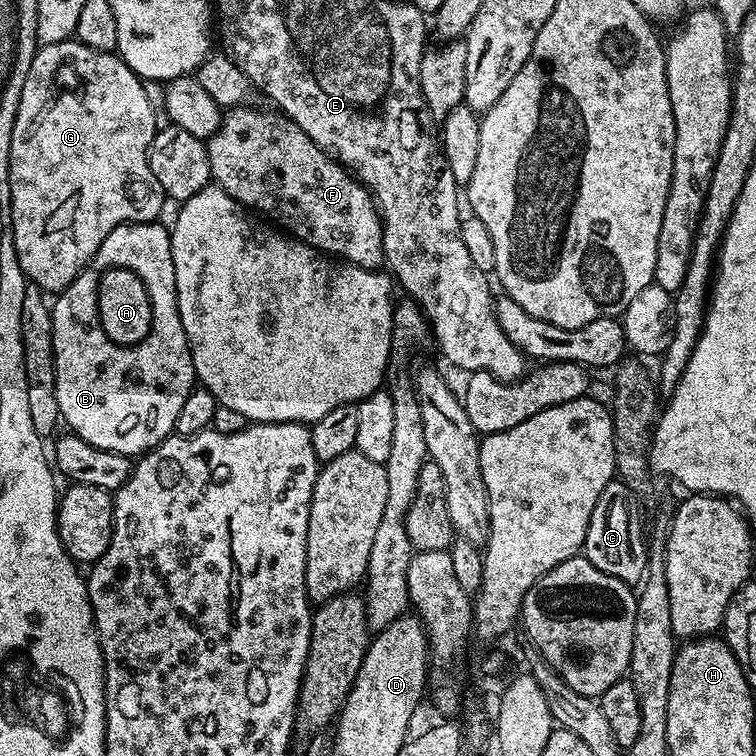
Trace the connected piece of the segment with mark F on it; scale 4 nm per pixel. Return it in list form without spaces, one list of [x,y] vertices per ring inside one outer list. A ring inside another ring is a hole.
[[[256,106],[227,109],[218,130],[208,137],[206,143],[215,187],[226,190],[226,194],[230,194],[230,198],[237,200],[245,210],[261,212],[256,213],[261,217],[269,216],[264,218],[317,252],[354,264],[357,268],[379,269],[384,264],[384,226],[372,193],[343,164],[322,151],[297,124],[258,109]]]

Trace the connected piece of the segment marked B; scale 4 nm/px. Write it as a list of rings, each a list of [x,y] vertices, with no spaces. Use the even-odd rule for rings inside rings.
[[[160,222],[151,224],[123,224],[114,230],[110,230],[110,234],[106,234],[106,242],[102,242],[102,246],[98,246],[98,250],[94,254],[91,265],[83,268],[74,278],[74,282],[70,282],[70,286],[66,286],[51,301],[52,310],[52,359],[56,362],[56,397],[58,398],[58,410],[60,411],[61,421],[66,425],[69,424],[71,435],[80,436],[86,442],[90,442],[90,446],[98,446],[98,450],[110,450],[117,452],[129,458],[139,457],[150,448],[155,448],[157,444],[167,440],[173,435],[176,427],[176,419],[182,410],[182,406],[186,402],[189,392],[193,391],[194,381],[196,380],[196,371],[192,365],[192,350],[188,347],[188,339],[186,338],[186,330],[182,326],[182,318],[178,314],[178,298],[176,297],[176,279],[174,278],[174,258],[172,257],[172,233],[167,227],[164,228]],[[107,268],[125,268],[134,274],[138,274],[138,278],[142,278],[142,282],[148,291],[150,298],[150,306],[152,307],[152,329],[149,330],[147,338],[141,344],[131,346],[121,346],[112,343],[106,338],[106,334],[100,325],[98,318],[98,298],[96,297],[96,284],[100,281],[100,273]]]

